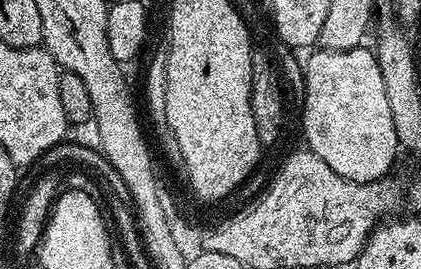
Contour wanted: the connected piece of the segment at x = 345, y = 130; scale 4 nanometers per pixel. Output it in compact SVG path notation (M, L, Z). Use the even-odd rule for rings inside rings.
M361 46L354 50L313 51L304 64L304 136L308 139L307 151L312 152L334 174L359 184L372 184L389 175L396 160L398 145L394 118L390 118L390 101L386 99L386 85L382 82L382 70L371 47Z

